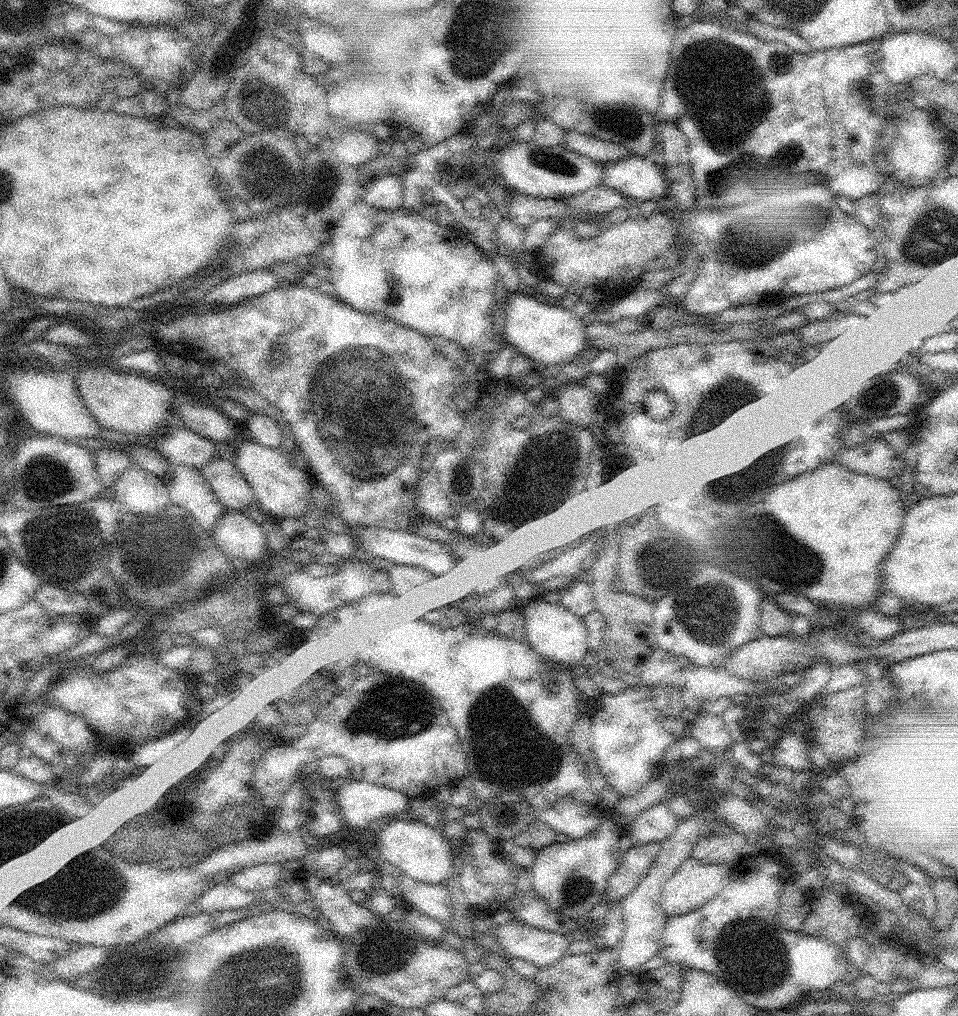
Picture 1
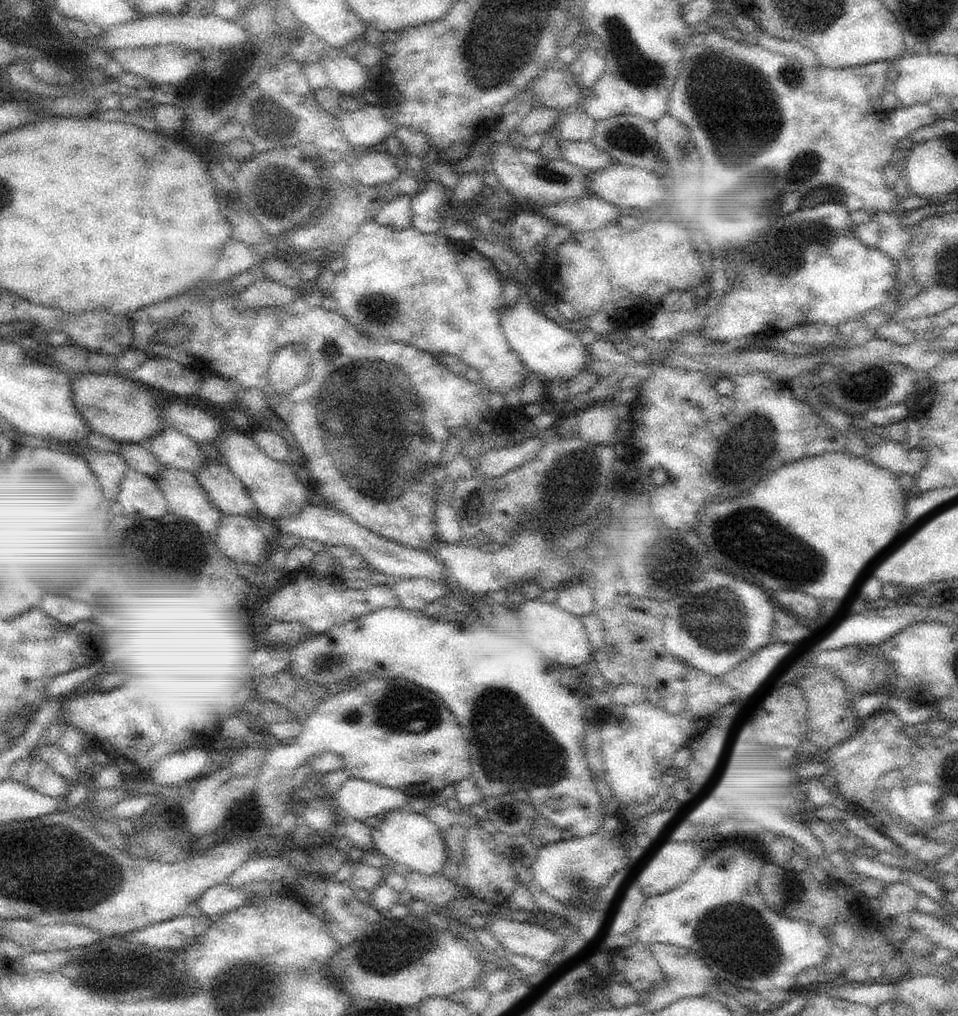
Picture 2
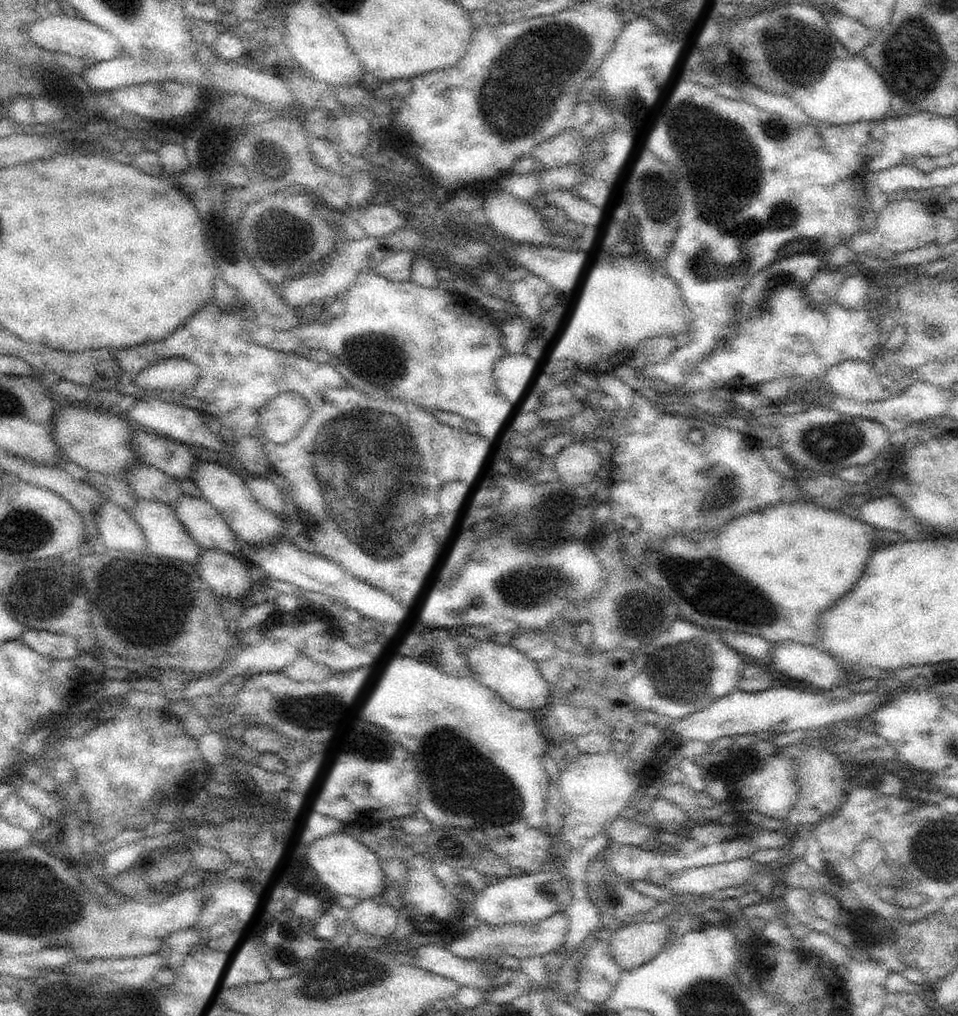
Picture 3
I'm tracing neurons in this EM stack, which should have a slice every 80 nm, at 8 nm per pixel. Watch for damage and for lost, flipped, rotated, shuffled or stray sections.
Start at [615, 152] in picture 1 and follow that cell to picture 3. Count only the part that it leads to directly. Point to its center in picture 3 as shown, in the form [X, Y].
[583, 213]

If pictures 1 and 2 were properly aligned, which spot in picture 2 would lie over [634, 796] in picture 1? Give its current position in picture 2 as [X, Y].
[642, 799]

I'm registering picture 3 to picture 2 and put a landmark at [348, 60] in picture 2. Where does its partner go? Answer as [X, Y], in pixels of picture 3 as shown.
[353, 108]

